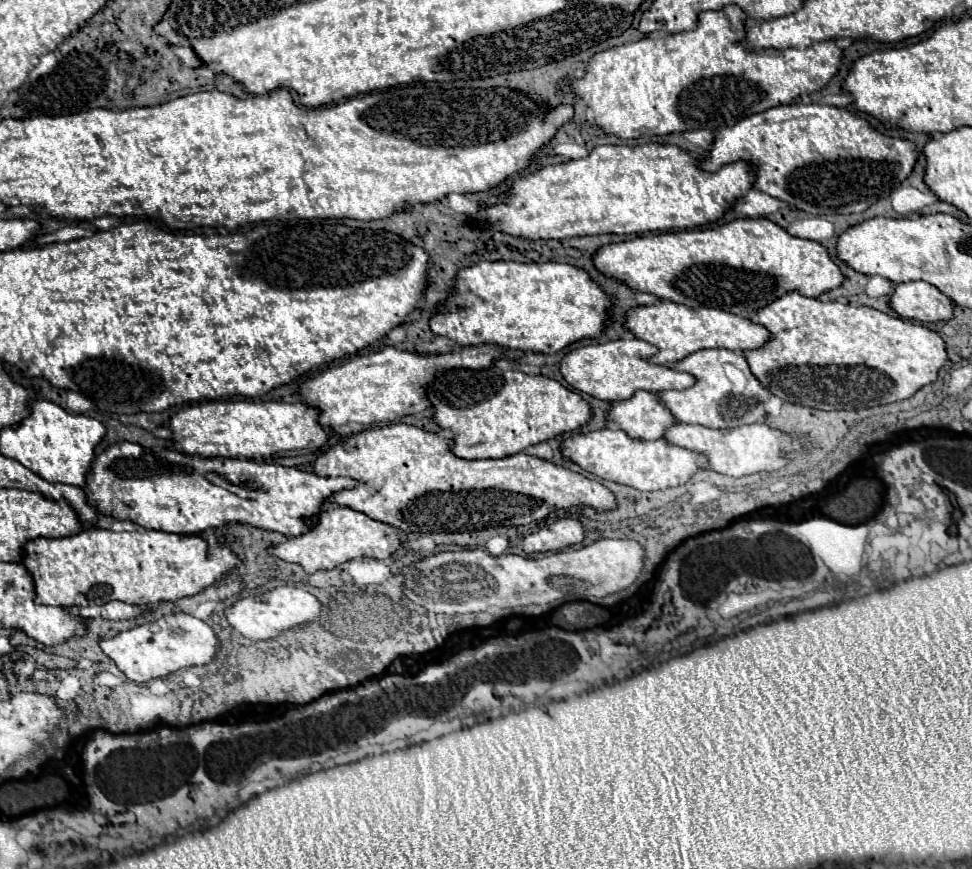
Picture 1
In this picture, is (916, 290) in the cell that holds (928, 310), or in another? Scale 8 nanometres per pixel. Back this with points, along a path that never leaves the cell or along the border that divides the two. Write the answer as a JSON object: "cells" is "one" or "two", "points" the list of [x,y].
{"cells":"one","points":[[930,309]]}

